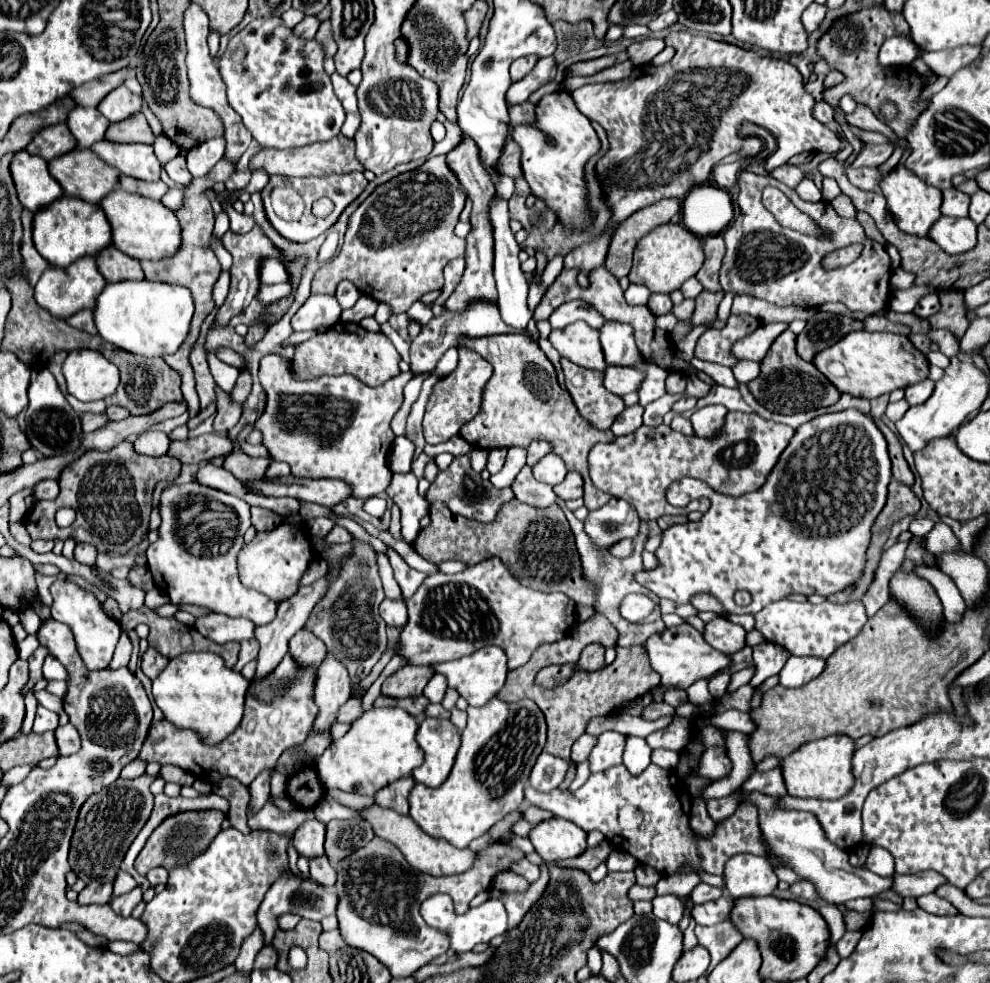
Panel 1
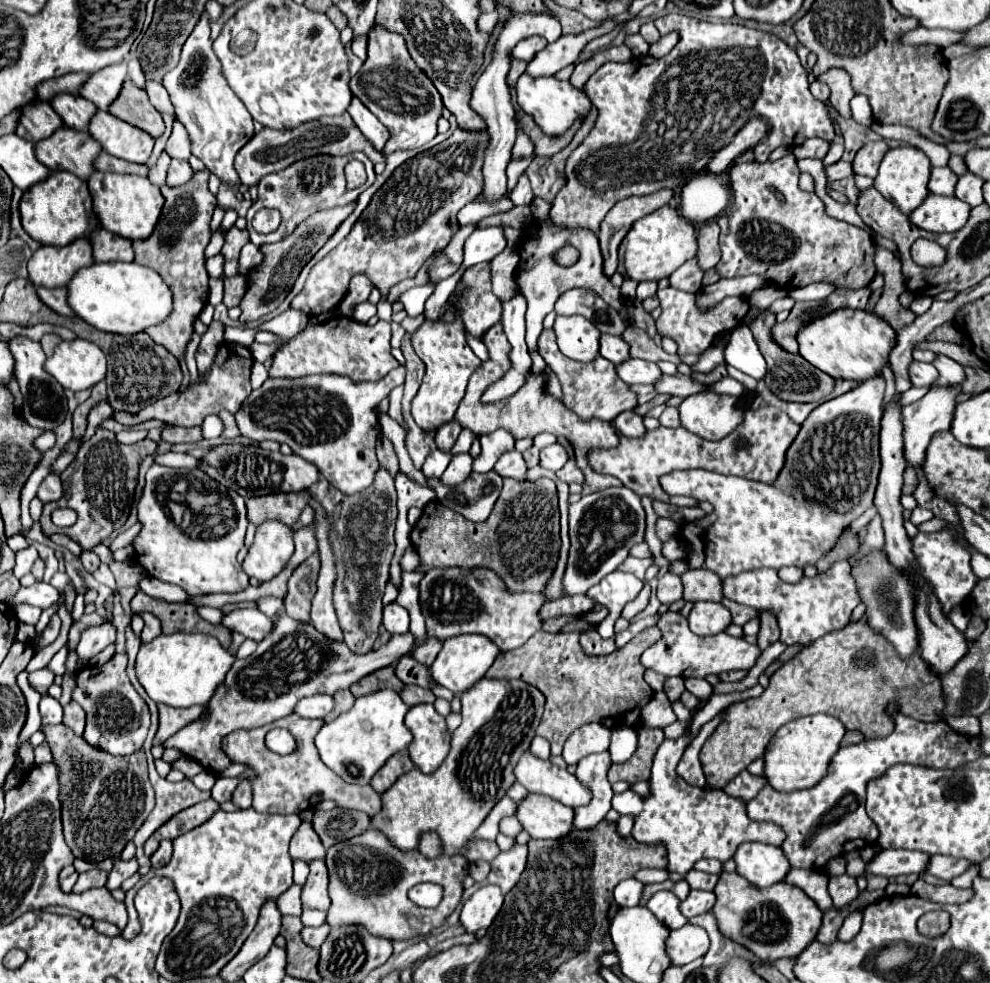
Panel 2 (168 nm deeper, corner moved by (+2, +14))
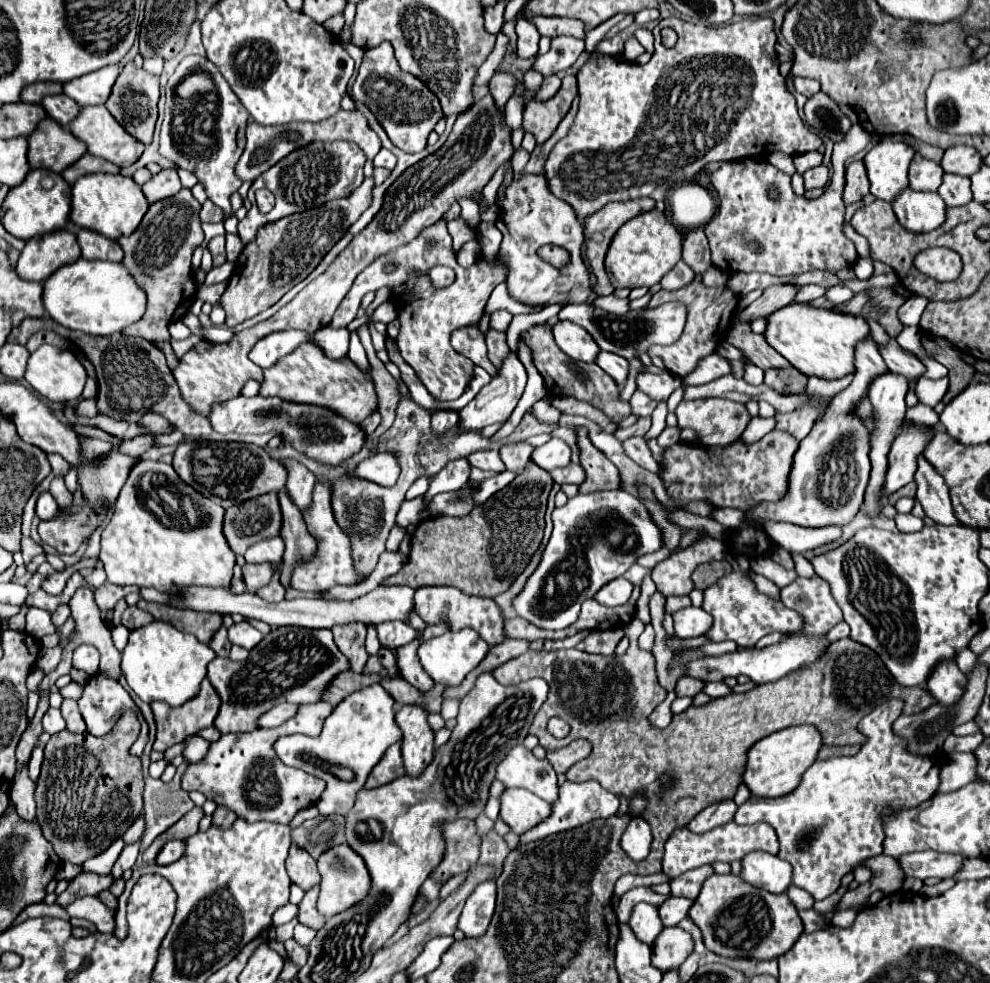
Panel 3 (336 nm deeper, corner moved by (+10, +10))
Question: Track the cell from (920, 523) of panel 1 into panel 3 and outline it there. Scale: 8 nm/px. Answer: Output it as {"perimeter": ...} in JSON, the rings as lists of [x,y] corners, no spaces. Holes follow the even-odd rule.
{"perimeter":[[[908,513],[908,515],[896,515],[896,525],[898,525],[898,529],[902,531],[902,533],[914,533],[914,531],[918,531],[918,529],[922,529],[924,527],[924,521],[922,519],[918,519],[918,517],[914,517],[912,513]]]}

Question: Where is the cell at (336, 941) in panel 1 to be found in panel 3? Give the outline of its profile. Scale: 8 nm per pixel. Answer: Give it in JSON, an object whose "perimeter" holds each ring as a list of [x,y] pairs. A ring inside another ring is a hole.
{"perimeter":[[[288,939],[288,941],[284,943],[284,947],[286,947],[286,951],[288,951],[288,955],[292,957],[292,961],[294,961],[294,963],[298,963],[300,967],[302,967],[302,965],[306,965],[308,947],[304,947],[304,945],[296,943],[296,939]]]}

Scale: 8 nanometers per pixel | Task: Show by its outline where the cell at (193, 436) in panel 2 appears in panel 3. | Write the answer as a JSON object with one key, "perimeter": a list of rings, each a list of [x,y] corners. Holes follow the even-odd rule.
{"perimeter":[[[138,435],[138,437],[134,437],[134,439],[122,441],[120,451],[126,453],[126,455],[130,455],[130,457],[140,457],[140,455],[146,453],[150,447],[154,447],[154,441],[156,441],[154,435]]]}

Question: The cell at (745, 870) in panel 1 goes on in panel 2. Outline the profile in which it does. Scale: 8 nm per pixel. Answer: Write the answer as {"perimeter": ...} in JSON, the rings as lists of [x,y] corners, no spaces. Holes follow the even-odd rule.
{"perimeter":[[[766,843],[740,845],[736,855],[736,871],[756,887],[770,887],[784,881],[790,863],[780,847]]]}

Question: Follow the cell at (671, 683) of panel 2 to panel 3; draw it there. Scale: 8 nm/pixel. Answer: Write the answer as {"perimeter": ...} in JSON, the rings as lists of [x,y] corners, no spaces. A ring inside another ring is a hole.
{"perimeter":[[[680,677],[676,683],[676,695],[678,697],[694,697],[696,693],[700,693],[704,687],[704,683],[700,679],[690,679],[690,677]]]}

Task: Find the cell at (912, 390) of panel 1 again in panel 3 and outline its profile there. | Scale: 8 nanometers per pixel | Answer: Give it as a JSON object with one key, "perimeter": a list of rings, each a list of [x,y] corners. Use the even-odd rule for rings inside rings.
{"perimeter":[[[891,338],[888,341],[888,347],[882,351],[882,359],[886,361],[888,369],[896,375],[902,375],[910,381],[916,381],[924,375],[926,367],[920,363],[918,357],[914,355],[908,355],[902,351],[902,347],[896,343],[896,339]]]}

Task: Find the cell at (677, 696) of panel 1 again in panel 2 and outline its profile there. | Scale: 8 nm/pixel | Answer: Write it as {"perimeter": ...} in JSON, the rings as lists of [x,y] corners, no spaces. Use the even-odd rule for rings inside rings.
{"perimeter":[[[686,679],[686,689],[692,691],[698,699],[706,699],[714,691],[714,687],[706,679]]]}

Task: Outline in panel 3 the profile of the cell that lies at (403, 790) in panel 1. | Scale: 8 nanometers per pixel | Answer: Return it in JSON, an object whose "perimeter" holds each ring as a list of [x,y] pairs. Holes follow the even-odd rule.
{"perimeter":[[[396,743],[384,753],[380,763],[372,769],[364,787],[374,789],[374,787],[380,787],[380,785],[386,785],[386,783],[402,777],[404,773],[406,771],[404,771],[404,763],[402,763],[402,757],[400,757],[400,743]]]}

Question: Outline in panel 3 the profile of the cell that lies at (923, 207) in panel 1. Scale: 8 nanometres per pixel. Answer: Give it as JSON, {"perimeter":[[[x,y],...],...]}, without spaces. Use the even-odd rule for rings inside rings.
{"perimeter":[[[884,139],[876,143],[864,157],[868,169],[870,193],[882,201],[896,201],[898,195],[908,187],[908,169],[914,157],[914,149],[906,143]]]}

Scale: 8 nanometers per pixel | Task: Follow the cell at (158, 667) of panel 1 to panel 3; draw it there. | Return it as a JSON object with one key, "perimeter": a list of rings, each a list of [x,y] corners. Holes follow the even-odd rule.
{"perimeter":[[[134,605],[134,607],[128,607],[128,609],[124,611],[124,615],[122,615],[122,625],[126,625],[130,631],[134,631],[134,629],[140,629],[140,627],[148,625],[152,619],[154,619],[154,617],[150,617],[150,613],[146,613],[146,611],[142,611],[142,609],[138,609],[138,607]]]}

